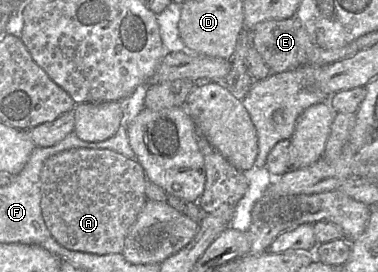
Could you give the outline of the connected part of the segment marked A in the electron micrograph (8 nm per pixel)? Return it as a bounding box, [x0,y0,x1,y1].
[40,149,147,255]

